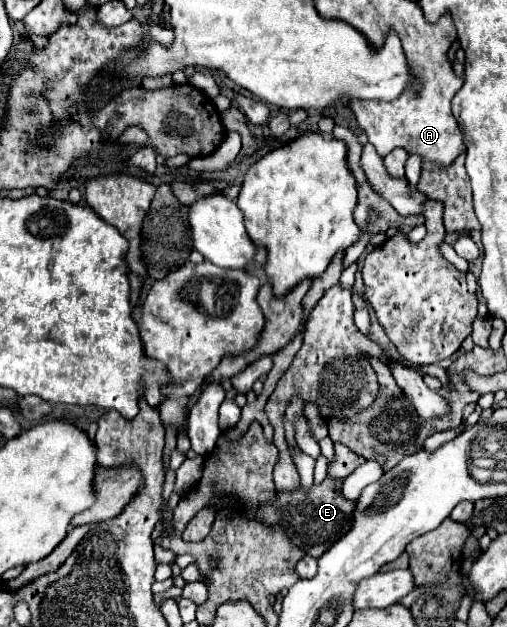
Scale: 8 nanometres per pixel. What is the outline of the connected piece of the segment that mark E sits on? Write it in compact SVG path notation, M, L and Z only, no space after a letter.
M325 478L321 484L313 484L309 490L297 488L291 492L275 492L273 502L263 502L253 514L255 520L263 522L263 526L279 526L287 532L289 540L305 550L309 556L319 558L325 554L333 542L337 542L343 534L347 534L353 526L353 510L357 502L351 502L341 492L341 480Z

